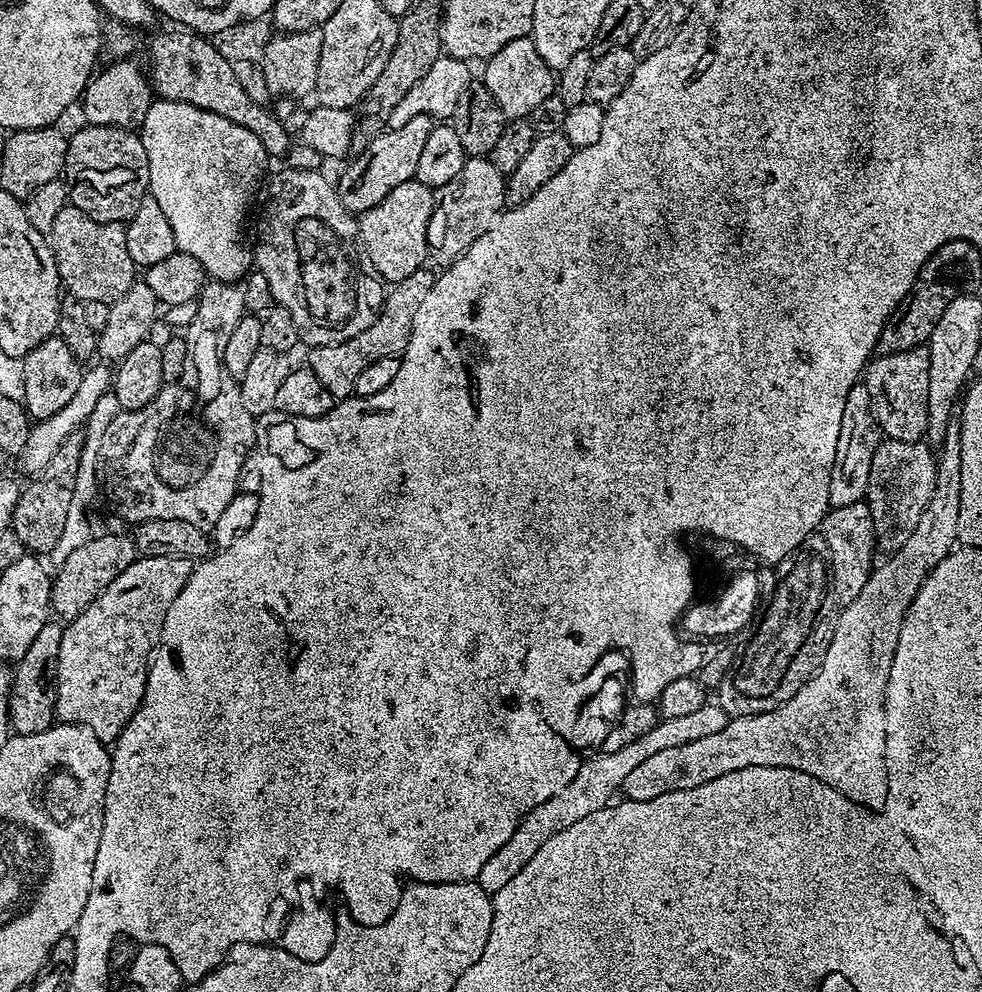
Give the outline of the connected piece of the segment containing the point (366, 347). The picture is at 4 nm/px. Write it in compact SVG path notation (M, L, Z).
M425 266L414 270L410 278L402 278L402 282L391 285L390 291L385 295L384 305L379 314L362 330L362 334L354 334L354 338L346 338L346 342L337 344L317 344L311 349L312 352L306 360L307 367L318 374L318 382L330 390L333 401L347 400L354 393L354 382L362 369L370 366L370 362L378 362L378 358L401 357L410 342L410 330L414 330L414 318L422 302L428 300L430 286L434 286L437 273L431 267Z

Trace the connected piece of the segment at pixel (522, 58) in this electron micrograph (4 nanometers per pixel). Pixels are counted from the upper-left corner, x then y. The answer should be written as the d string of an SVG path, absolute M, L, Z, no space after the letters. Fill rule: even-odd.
M531 35L514 38L514 42L506 42L498 54L483 65L482 82L494 94L494 102L502 106L505 121L523 120L531 117L533 110L545 98L553 96L556 90L557 73L546 62L542 62L542 54L538 54L538 46L534 46Z

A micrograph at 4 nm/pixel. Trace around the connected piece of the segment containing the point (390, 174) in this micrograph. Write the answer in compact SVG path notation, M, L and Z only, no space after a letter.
M418 114L418 118L410 118L410 122L399 130L388 128L380 132L378 138L369 142L361 152L355 153L347 161L348 169L341 174L340 181L337 179L334 184L344 209L353 214L370 210L378 206L378 202L382 202L394 186L402 186L402 182L413 179L418 170L418 157L426 147L426 138L430 138L433 127L433 117Z

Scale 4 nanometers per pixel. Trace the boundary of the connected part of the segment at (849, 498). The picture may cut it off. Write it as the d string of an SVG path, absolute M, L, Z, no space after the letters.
M858 382L846 398L846 410L842 410L842 430L838 434L836 461L834 470L830 474L828 502L832 508L859 504L867 497L874 454L878 450L881 439L880 425L877 424L876 416L872 413L870 390L863 382Z

